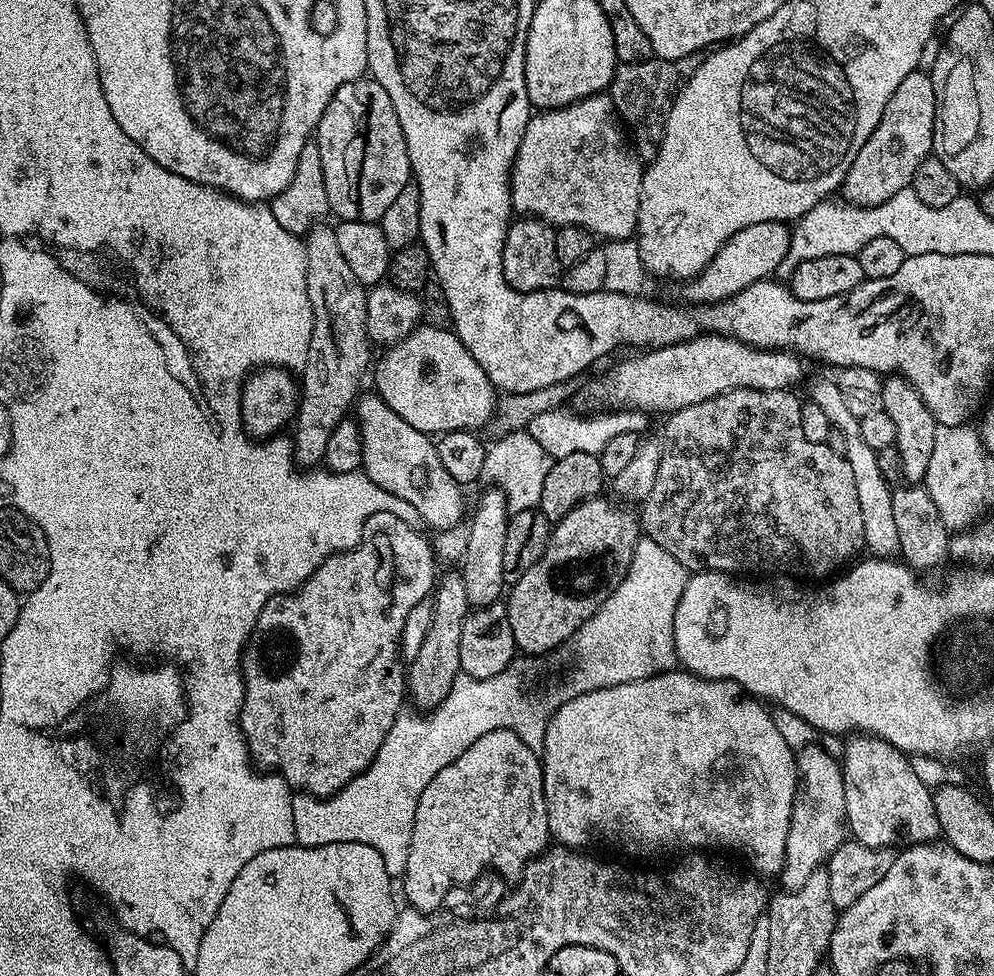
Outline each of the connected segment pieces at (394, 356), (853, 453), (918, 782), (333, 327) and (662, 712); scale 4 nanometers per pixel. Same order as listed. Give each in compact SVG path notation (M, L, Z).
M424 324L423 326L417 326L406 338L402 338L398 343L381 352L384 353L381 356L379 353L378 359L374 364L374 376L376 372L375 395L380 396L382 402L386 402L386 406L390 406L390 410L394 410L394 414L398 414L398 418L402 418L405 422L410 422L410 426L414 426L414 430L422 430L429 434L466 432L469 430L480 430L484 423L487 425L493 419L498 399L497 389L493 388L492 383L486 378L486 370L482 370L482 366L478 366L478 362L474 362L474 354L470 354L470 350L466 350L466 346L462 346L462 342L458 339L455 332L449 329L436 329L432 325Z
M835 379L816 380L812 384L810 398L814 406L819 406L830 418L830 422L846 437L846 462L850 462L850 471L854 473L854 486L858 493L858 507L862 510L862 534L864 547L873 557L892 558L899 553L898 529L894 522L894 502L892 501L893 485L888 484L884 472L880 469L881 457L862 438L860 420L850 414L841 392L838 391Z
M856 734L849 740L852 741L844 748L842 767L846 790L844 818L851 839L870 848L893 850L933 843L940 836L933 789L924 785L913 761L877 736Z
M324 222L317 224L303 237L306 294L312 307L312 337L306 362L302 366L304 377L301 375L298 380L298 403L290 439L292 459L304 470L323 465L330 434L334 434L334 426L346 419L361 395L360 383L367 372L369 375L374 360L366 318L368 293L344 261L335 227L327 228L326 225Z
M673 670L670 672L659 672L656 676L651 676L645 680L638 682L626 682L618 686L610 686L609 688L599 688L593 692L582 694L578 698L570 698L553 712L548 720L548 725L544 731L544 751L542 753L542 763L544 766L544 801L546 802L546 810L548 811L548 830L551 839L557 845L570 848L573 850L587 849L587 844L592 844L601 836L604 840L609 840L612 844L621 844L624 848L633 848L636 852L656 852L659 848L696 848L692 850L704 850L707 844L713 844L716 848L733 848L736 852L741 852L746 859L752 863L751 871L759 874L761 877L772 876L779 877L782 866L784 865L784 855L786 854L786 834L790 830L790 814L792 807L796 801L796 789L798 787L798 769L796 767L797 753L792 751L790 746L786 746L786 742L782 738L782 734L778 734L778 726L776 725L775 715L756 697L748 695L742 686L738 686L729 680L701 680L700 677L692 675L687 670Z

